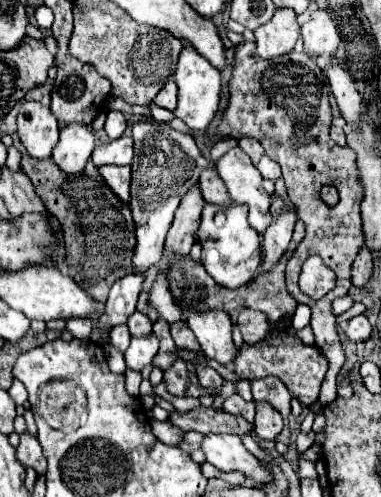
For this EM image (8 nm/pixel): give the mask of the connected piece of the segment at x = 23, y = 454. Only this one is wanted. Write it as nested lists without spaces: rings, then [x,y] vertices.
[[[22,433],[20,435],[20,445],[16,449],[16,459],[28,469],[32,467],[38,475],[44,475],[46,473],[46,459],[42,455],[42,447],[38,443],[36,437],[28,435],[28,433]]]

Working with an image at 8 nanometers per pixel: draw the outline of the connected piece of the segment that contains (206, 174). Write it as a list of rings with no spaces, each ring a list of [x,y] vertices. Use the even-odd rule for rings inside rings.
[[[208,169],[202,171],[202,175],[200,175],[200,191],[202,191],[202,195],[204,195],[204,199],[208,203],[226,205],[226,207],[232,205],[232,199],[228,195],[228,189],[226,189],[224,181],[214,171],[208,171]]]

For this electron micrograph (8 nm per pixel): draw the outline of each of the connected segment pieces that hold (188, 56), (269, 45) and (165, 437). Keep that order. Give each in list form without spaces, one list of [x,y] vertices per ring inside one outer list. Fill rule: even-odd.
[[[184,45],[176,65],[176,85],[178,85],[178,109],[174,111],[190,129],[206,129],[218,111],[220,99],[220,71],[212,67],[192,45]]]
[[[278,9],[274,19],[268,25],[262,25],[254,31],[258,55],[262,59],[272,59],[284,53],[290,53],[300,39],[300,25],[292,9]]]
[[[152,421],[152,431],[156,435],[158,441],[166,443],[166,445],[180,445],[184,439],[184,431],[180,431],[178,427],[174,427],[170,421]]]

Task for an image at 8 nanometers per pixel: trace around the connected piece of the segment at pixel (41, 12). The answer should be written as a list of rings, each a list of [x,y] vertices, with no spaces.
[[[45,5],[34,9],[34,19],[36,25],[41,29],[51,28],[54,21],[54,14],[52,10]]]

